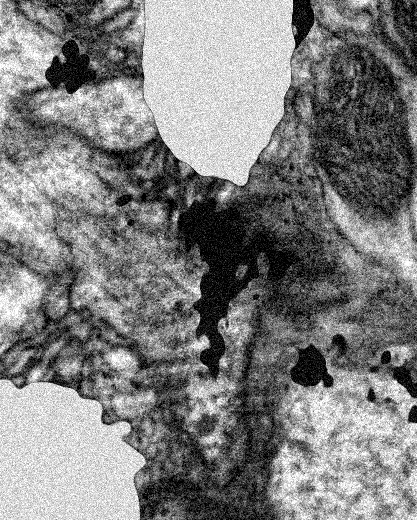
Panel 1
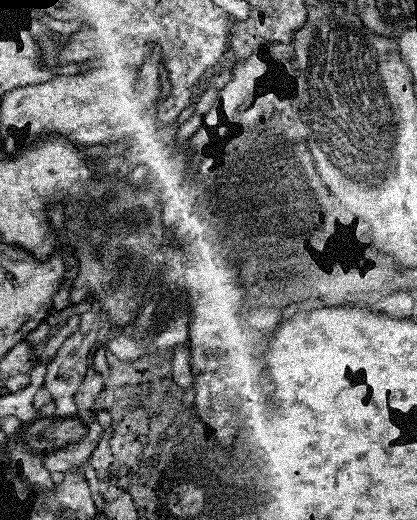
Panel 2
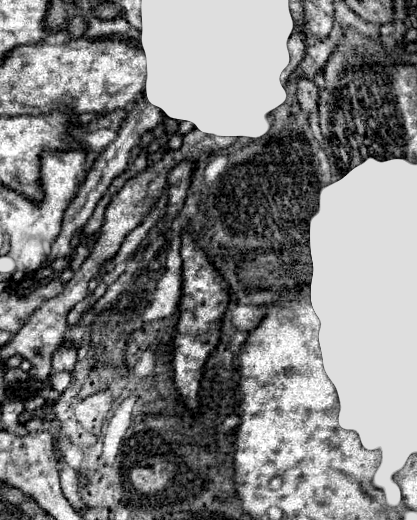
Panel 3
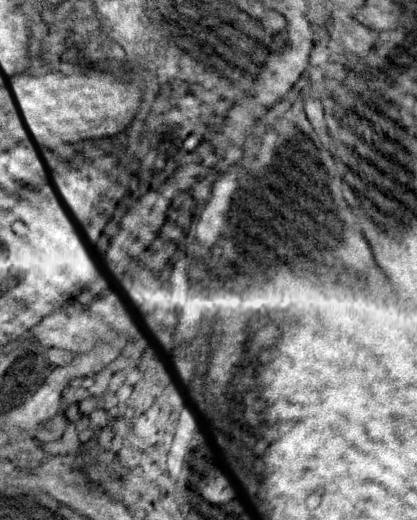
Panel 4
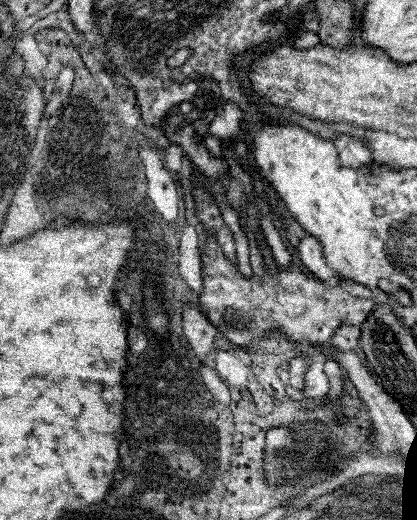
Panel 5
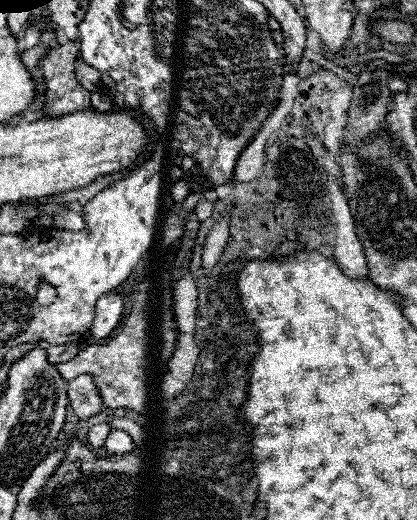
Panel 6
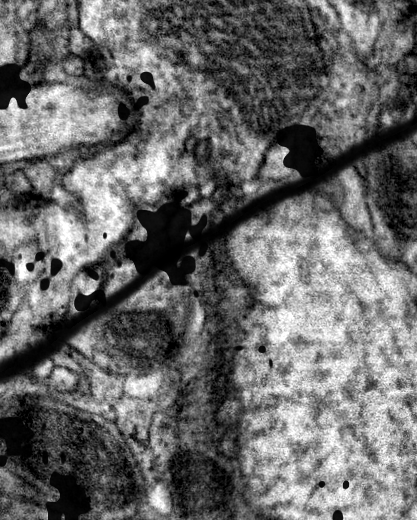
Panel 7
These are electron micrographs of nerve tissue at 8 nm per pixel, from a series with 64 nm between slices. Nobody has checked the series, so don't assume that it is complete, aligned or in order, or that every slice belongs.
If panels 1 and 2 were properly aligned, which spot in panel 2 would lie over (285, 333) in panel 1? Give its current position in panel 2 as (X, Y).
(281, 295)

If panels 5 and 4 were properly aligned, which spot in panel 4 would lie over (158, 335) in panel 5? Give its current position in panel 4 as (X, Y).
(222, 374)

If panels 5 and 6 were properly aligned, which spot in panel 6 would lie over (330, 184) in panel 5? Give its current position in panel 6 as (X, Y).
(90, 247)

